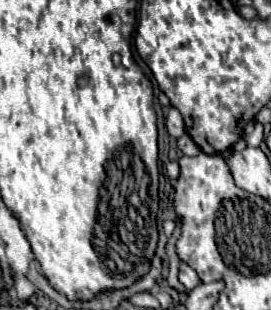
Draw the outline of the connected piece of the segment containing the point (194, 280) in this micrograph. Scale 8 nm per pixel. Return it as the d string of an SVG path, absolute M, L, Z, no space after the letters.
M181 262L181 266L179 266L179 282L181 282L187 290L193 290L193 288L199 284L199 276L197 276L197 272L195 272L189 264Z

